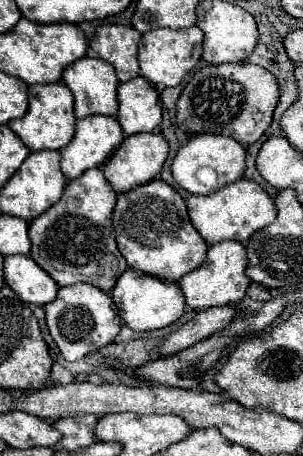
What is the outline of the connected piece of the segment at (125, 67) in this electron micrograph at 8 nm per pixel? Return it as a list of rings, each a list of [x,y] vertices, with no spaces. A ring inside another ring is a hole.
[[[102,25],[96,31],[96,37],[90,41],[88,55],[104,59],[114,65],[118,79],[132,81],[138,77],[138,43],[142,33],[126,25]]]

